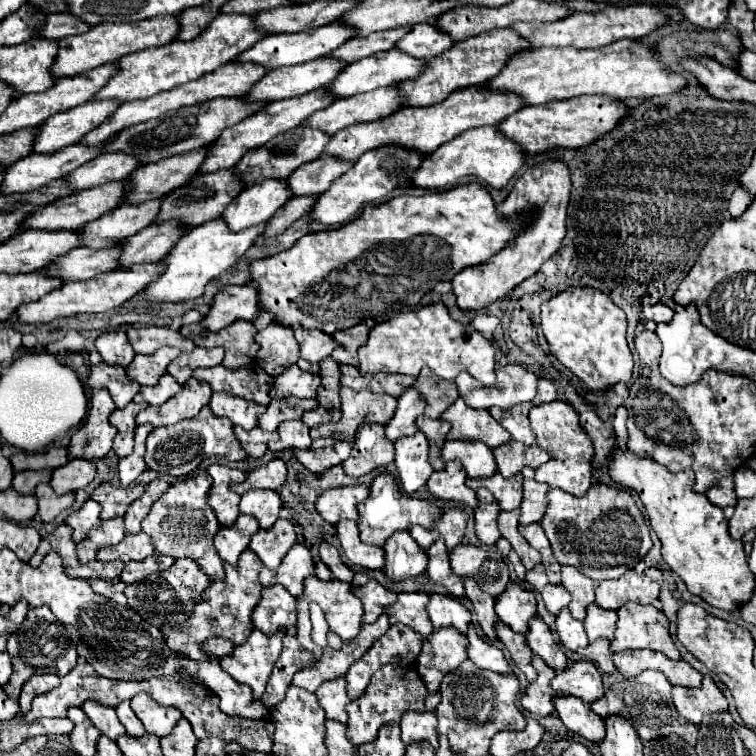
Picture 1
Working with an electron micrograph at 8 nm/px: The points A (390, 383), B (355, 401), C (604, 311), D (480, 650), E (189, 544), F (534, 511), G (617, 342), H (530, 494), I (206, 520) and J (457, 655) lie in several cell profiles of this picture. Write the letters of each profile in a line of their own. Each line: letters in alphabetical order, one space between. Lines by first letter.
A
B
C G
D
E I
F H
J

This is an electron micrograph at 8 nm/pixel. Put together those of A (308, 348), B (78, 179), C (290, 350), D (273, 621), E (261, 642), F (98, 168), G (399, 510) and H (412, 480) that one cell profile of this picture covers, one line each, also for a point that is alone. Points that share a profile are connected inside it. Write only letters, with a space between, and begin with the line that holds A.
A
B F
C
D
E
G
H

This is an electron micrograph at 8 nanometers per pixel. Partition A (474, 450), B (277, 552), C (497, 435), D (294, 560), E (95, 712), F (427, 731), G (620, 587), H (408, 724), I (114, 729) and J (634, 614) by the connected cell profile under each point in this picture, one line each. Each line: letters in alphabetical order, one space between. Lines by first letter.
A
B
C
D
E I
F H
G
J

